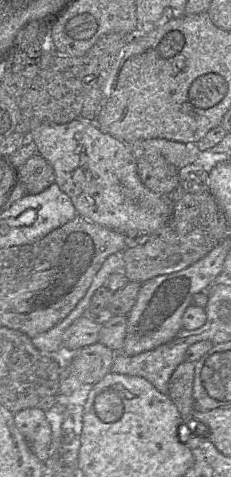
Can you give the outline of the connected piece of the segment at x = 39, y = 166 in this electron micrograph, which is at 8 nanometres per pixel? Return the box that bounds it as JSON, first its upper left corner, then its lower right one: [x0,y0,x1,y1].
[20,153,55,194]

